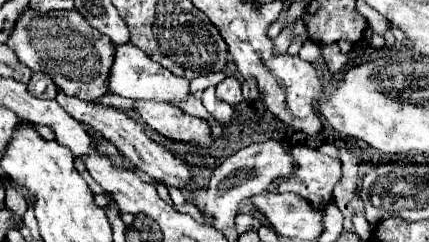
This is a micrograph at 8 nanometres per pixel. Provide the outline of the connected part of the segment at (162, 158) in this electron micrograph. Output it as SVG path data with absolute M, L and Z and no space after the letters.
M58 91L56 101L64 107L64 111L78 119L80 123L88 125L90 129L98 131L100 135L104 135L108 141L112 141L118 151L136 167L140 167L144 173L148 173L150 177L162 181L166 187L176 187L176 189L194 189L194 179L192 173L188 169L188 165L184 165L178 157L172 157L172 153L166 153L162 147L152 145L152 139L148 139L144 129L136 117L130 117L126 111L112 107L112 105L102 105L98 101L84 101L78 97L68 97L64 91Z

